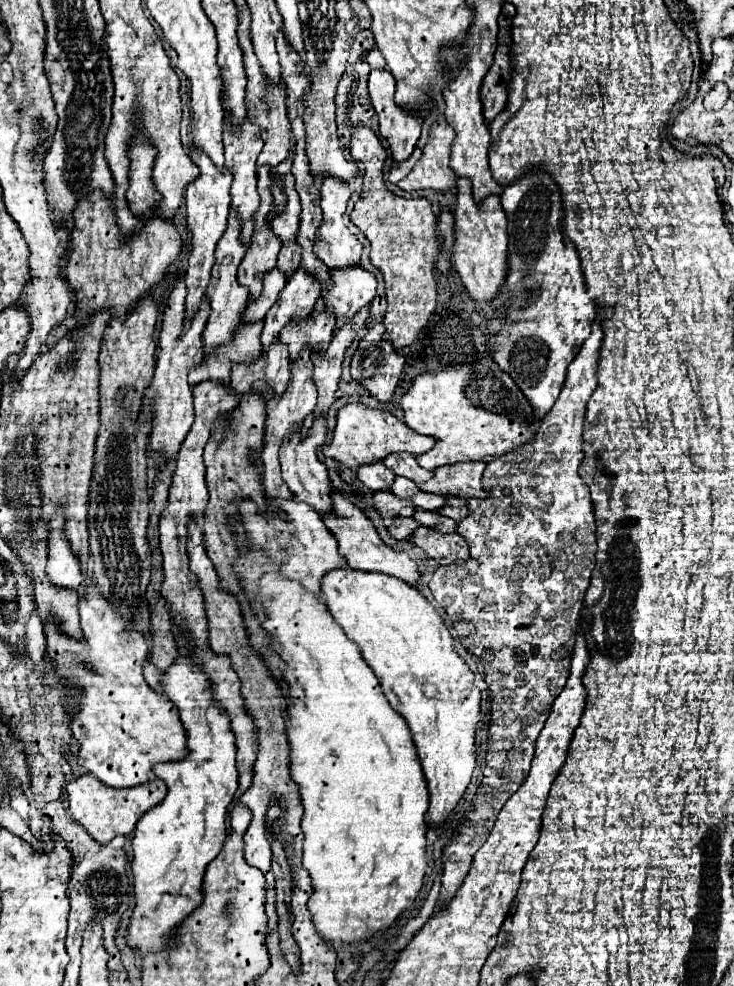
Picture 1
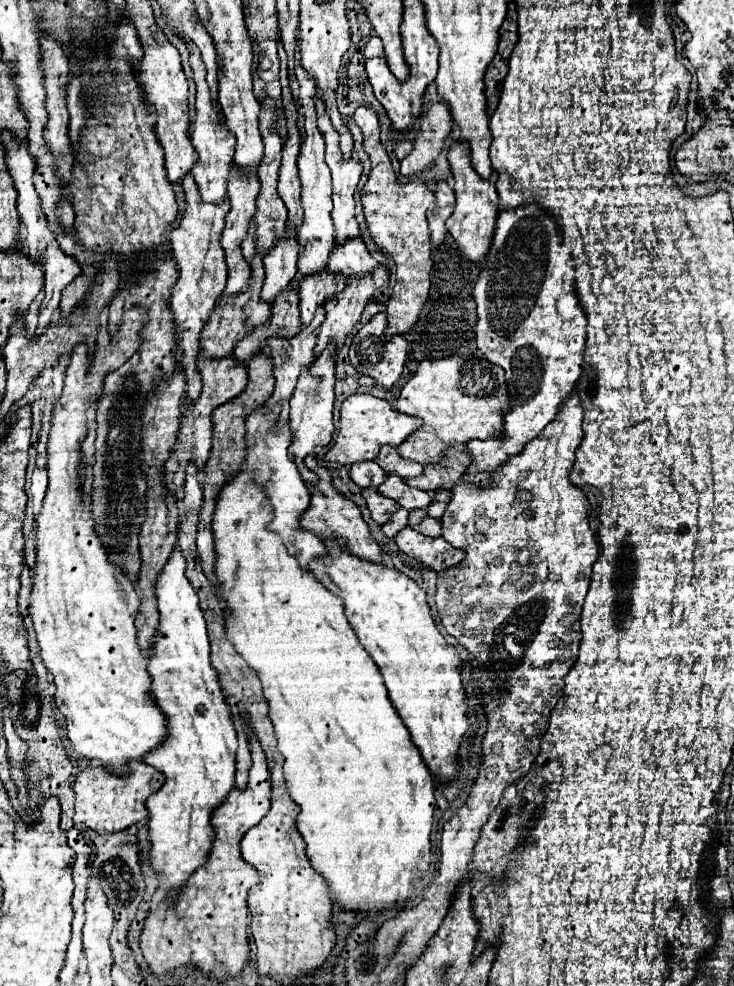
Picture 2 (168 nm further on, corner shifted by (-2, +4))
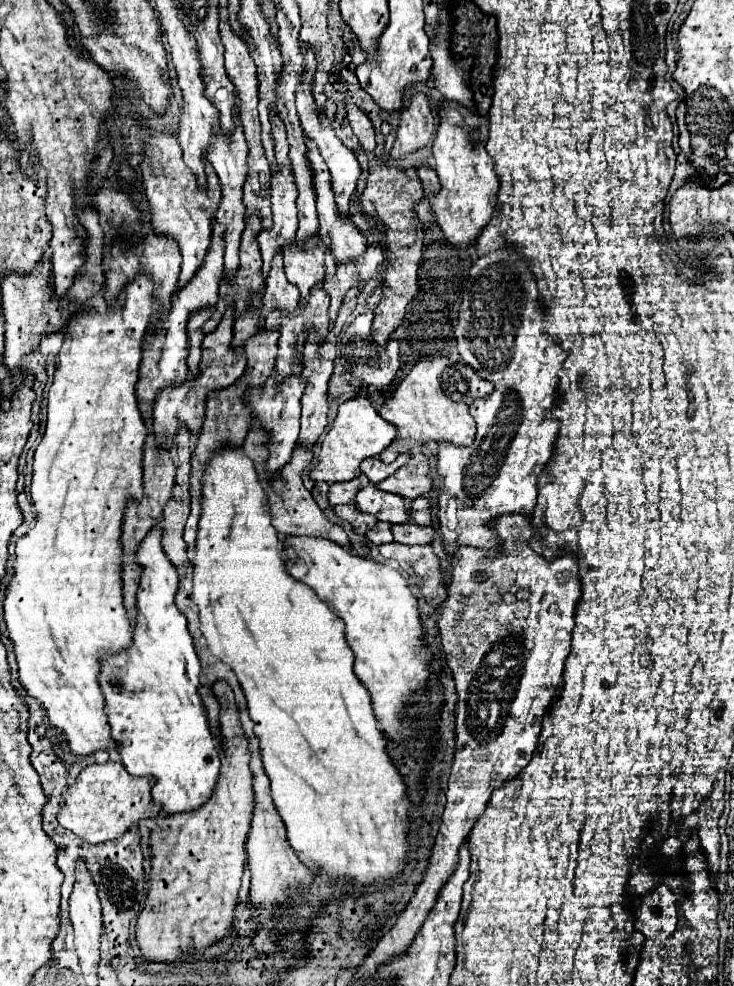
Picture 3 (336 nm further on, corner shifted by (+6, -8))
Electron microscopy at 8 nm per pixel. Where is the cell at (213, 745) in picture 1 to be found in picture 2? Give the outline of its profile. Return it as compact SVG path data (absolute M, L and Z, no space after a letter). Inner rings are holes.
M176 547L160 573L160 581L156 579L160 625L152 643L152 653L148 657L148 673L152 677L150 695L168 721L166 739L156 749L144 755L144 763L152 765L166 777L164 785L146 801L146 807L150 811L150 819L148 819L150 843L152 843L150 863L170 897L178 895L184 881L188 881L188 877L200 865L204 865L202 861L210 853L212 833L214 833L214 829L210 827L210 817L212 817L212 811L234 789L234 771L236 771L234 759L236 759L236 747L238 747L236 731L230 719L230 707L218 685L216 671L210 665L210 643L206 635L206 621L198 607L196 591L192 589L192 585L188 585L184 567L186 567L186 561L182 557L182 551Z

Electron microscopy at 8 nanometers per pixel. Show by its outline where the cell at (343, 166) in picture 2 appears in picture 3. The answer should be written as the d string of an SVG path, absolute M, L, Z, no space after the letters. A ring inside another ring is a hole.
M310 51L308 59L304 61L304 77L302 77L302 85L296 89L296 109L298 109L298 115L300 115L300 123L304 127L304 133L308 139L312 139L316 143L316 147L320 149L320 155L324 157L326 165L328 165L328 171L330 171L330 179L332 179L332 191L334 191L334 199L336 199L336 207L338 207L338 213L340 217L348 217L348 203L350 203L350 197L356 189L356 181L360 177L360 165L354 157L354 153L342 145L342 141L336 137L334 129L332 127L324 127L318 119L318 107L314 103L314 95L312 95L312 85L314 85L314 73L316 73L316 55L314 51Z

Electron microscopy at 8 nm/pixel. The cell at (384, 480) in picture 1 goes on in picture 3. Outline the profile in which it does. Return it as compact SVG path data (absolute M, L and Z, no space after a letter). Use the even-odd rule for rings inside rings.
M364 475L352 479L352 481L348 481L348 483L332 483L332 485L330 485L330 493L328 493L328 501L330 501L332 505L338 505L338 503L354 503L356 493L358 493L362 487L366 487L368 483L370 483L370 481L368 481L368 477L364 477Z

